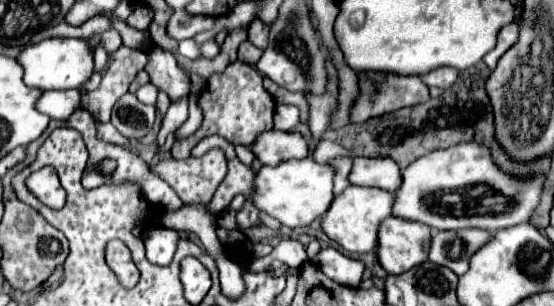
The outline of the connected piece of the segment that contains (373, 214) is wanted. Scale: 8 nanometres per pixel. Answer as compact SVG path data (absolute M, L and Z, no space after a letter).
M347 186L341 194L335 196L329 210L321 218L321 230L335 240L347 252L375 252L377 248L377 230L383 218L391 216L393 194L381 188L363 188L363 186Z

